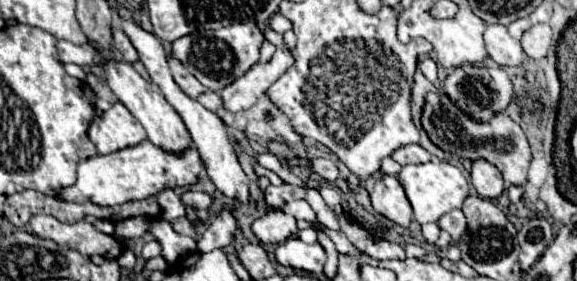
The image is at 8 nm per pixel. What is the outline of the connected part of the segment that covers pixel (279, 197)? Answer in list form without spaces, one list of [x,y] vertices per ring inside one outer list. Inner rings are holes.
[[[283,184],[283,186],[267,186],[265,190],[265,200],[271,208],[279,208],[285,202],[291,200],[303,200],[305,198],[305,190],[299,186],[291,186],[291,184]]]

